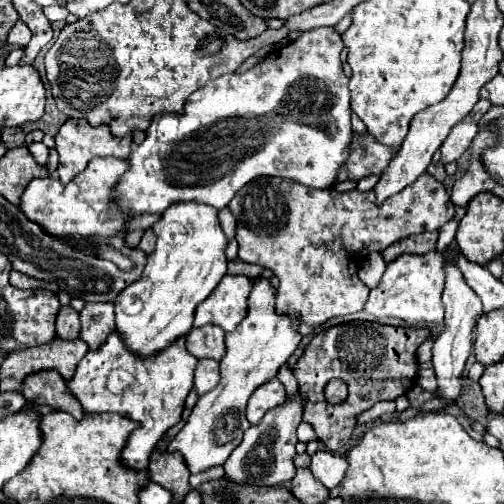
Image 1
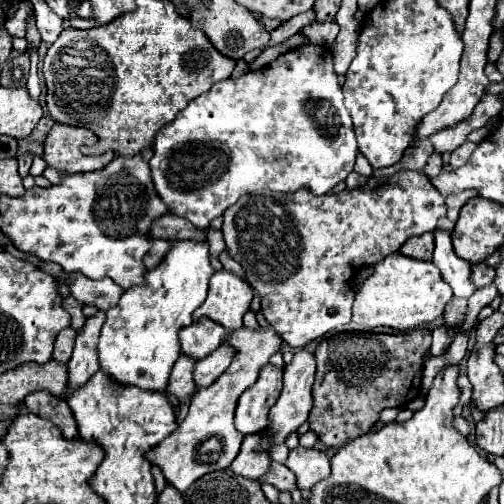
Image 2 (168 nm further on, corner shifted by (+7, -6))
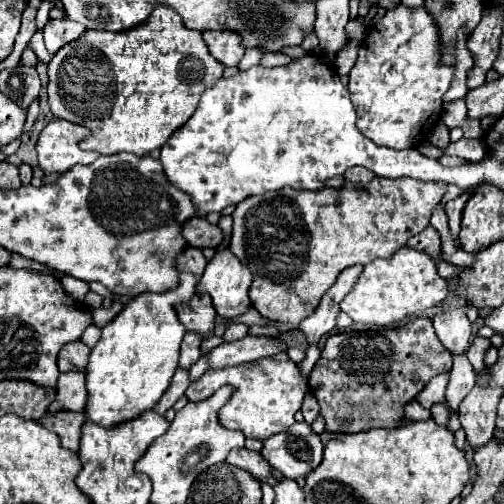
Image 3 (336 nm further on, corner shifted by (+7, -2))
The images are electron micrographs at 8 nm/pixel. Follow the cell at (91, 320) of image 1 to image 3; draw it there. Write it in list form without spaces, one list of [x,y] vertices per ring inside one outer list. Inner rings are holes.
[[[73,370],[59,376],[57,396],[49,406],[49,412],[57,412],[57,408],[71,408],[75,412],[83,412],[87,404],[87,386],[85,372]]]

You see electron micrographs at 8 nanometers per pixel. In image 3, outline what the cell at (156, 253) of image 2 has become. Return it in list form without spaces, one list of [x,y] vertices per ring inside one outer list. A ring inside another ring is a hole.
[[[193,246],[183,248],[183,250],[179,252],[179,256],[177,256],[177,270],[179,270],[179,272],[185,272],[185,270],[191,272],[191,270],[193,270],[197,276],[201,276],[203,270],[205,270],[205,264],[207,264],[205,256],[201,254],[201,250],[197,250],[197,248],[193,248]]]

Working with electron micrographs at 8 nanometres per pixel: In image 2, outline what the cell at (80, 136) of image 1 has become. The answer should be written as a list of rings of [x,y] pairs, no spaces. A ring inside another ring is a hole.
[[[55,124],[43,142],[43,160],[47,164],[43,176],[51,184],[57,184],[61,180],[61,174],[91,172],[105,168],[115,158],[113,152],[101,156],[81,154],[81,146],[93,146],[93,144],[97,144],[97,136],[93,136],[89,128]]]

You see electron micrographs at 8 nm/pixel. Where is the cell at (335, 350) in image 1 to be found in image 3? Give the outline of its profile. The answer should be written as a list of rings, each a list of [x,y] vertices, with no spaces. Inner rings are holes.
[[[417,318],[401,328],[393,330],[365,330],[349,334],[333,334],[327,338],[321,358],[309,374],[309,390],[321,406],[321,416],[325,420],[327,432],[365,432],[371,428],[393,428],[403,418],[403,406],[411,402],[425,384],[439,372],[451,368],[451,354],[437,340],[433,324],[429,318]]]

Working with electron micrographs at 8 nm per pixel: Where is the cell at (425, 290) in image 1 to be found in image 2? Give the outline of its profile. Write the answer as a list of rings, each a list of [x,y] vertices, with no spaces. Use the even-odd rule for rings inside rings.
[[[399,252],[387,256],[373,266],[373,274],[355,292],[353,322],[365,324],[369,328],[389,326],[393,330],[407,330],[425,322],[433,322],[443,316],[445,304],[453,298],[449,284],[441,278],[437,266],[423,260],[407,258]]]

